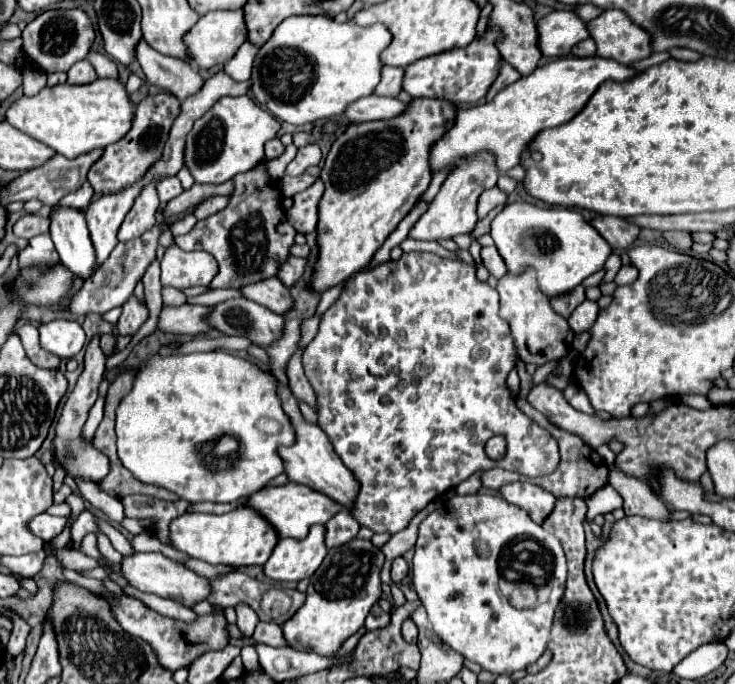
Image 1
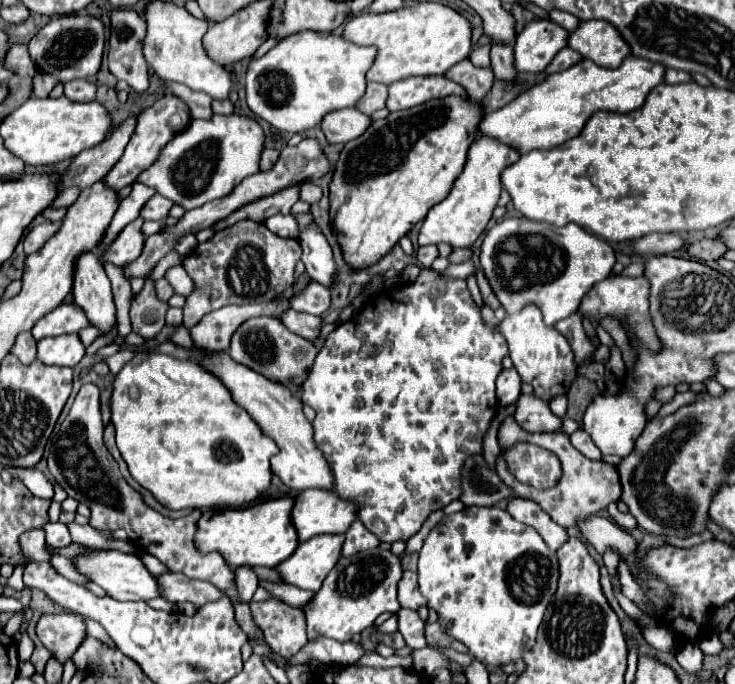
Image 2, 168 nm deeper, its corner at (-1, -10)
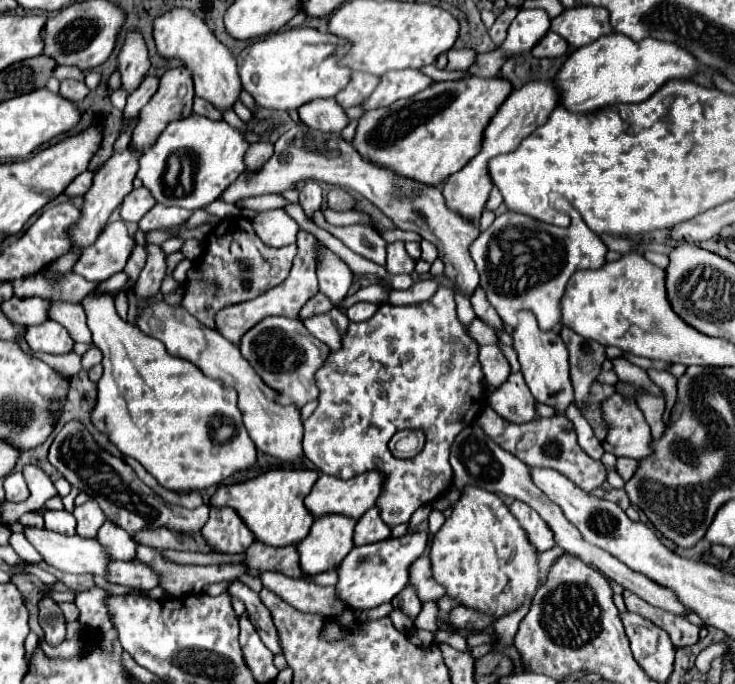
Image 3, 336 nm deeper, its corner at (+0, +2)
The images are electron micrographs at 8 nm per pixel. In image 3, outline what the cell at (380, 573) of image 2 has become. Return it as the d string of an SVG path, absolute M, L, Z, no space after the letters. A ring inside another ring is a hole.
M411 532L401 538L387 538L373 544L353 546L353 550L337 566L337 598L351 610L369 610L383 602L391 602L407 586L407 568L427 546L425 532Z

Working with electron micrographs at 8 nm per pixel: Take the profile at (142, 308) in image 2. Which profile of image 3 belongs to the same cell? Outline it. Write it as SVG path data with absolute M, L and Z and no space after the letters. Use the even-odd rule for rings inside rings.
M151 244L147 250L149 250L147 264L141 270L141 274L133 286L133 292L141 300L149 300L149 298L157 296L161 290L161 282L165 278L165 254L155 244Z

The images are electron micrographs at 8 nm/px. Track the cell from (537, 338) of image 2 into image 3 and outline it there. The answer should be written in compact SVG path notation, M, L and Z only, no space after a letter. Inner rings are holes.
M521 310L517 316L519 316L519 322L517 322L511 336L513 336L513 348L515 348L517 356L519 356L519 364L521 364L521 372L525 376L525 382L527 382L527 386L533 392L537 402L553 406L559 414L563 414L565 408L573 400L567 346L561 340L557 330L547 330L547 332L539 330L533 312Z

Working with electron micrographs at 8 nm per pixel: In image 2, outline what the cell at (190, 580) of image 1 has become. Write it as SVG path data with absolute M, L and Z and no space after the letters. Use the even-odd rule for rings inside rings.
M84 550L82 554L78 554L72 560L76 572L80 572L82 576L86 576L90 582L98 584L110 598L114 600L150 600L158 596L158 582L156 576L152 576L144 564L140 562L138 556L128 556L124 552L118 550ZM86 570L96 570L96 572L104 572L104 574L94 574L88 576Z

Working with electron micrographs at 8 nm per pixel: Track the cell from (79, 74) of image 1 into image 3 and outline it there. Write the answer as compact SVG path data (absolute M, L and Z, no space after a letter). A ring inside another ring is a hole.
M63 80L59 94L65 96L67 100L81 102L89 94L89 88L87 88L87 84L83 80Z

